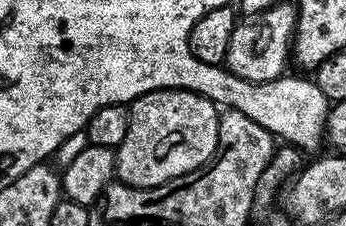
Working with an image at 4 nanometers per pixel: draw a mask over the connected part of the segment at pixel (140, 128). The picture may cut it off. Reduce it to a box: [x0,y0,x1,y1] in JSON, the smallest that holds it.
[115,89,218,189]

